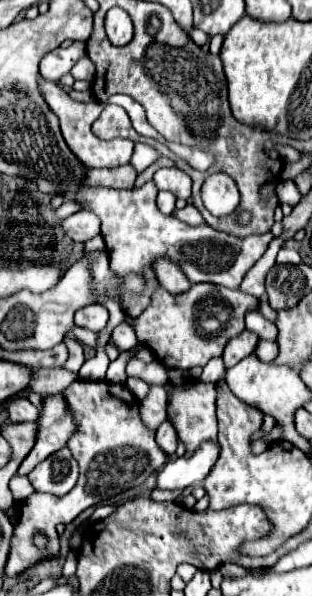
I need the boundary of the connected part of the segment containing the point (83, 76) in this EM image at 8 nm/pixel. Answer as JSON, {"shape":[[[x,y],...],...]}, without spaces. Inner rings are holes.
{"shape":[[[89,56],[79,58],[79,62],[71,68],[71,76],[75,80],[89,80],[91,82],[95,78],[95,64],[91,62],[91,58]]]}

